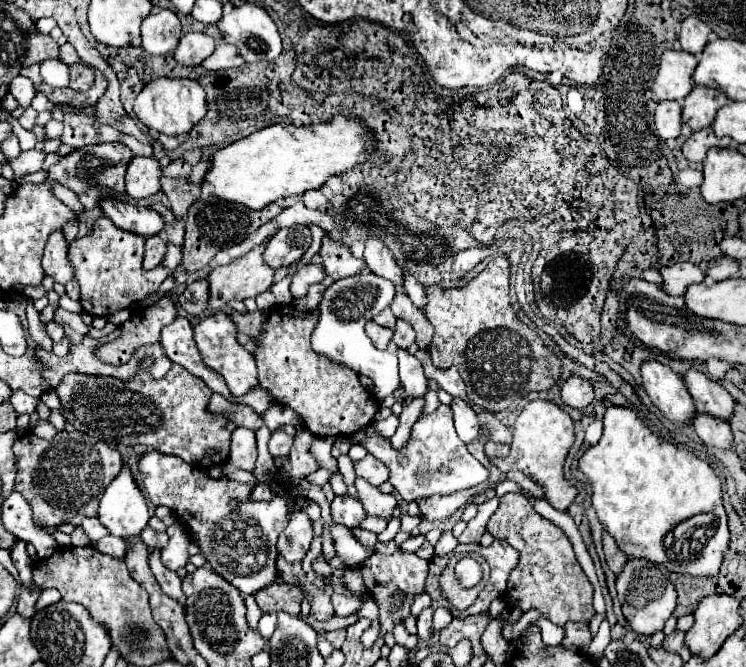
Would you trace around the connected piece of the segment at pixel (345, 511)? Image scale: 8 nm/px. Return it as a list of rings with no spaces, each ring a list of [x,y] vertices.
[[[348,495],[334,497],[330,507],[332,507],[332,519],[336,523],[340,523],[340,525],[350,527],[350,529],[358,527],[358,523],[366,517],[362,503],[358,499],[354,499],[354,497],[348,497]]]

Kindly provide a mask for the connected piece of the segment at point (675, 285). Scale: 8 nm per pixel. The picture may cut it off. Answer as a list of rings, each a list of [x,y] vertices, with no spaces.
[[[678,262],[669,266],[660,267],[662,275],[662,289],[670,295],[684,295],[686,287],[692,283],[704,281],[705,272],[698,265],[690,262]]]

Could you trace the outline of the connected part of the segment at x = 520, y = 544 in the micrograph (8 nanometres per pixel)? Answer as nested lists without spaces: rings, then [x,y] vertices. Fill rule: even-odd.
[[[508,493],[500,499],[500,505],[490,517],[486,529],[494,537],[506,539],[520,553],[518,565],[512,569],[506,593],[502,595],[506,607],[520,609],[522,613],[538,609],[544,619],[560,627],[564,627],[568,621],[590,623],[590,619],[596,615],[592,607],[594,589],[576,559],[570,539],[558,525],[540,517],[530,501],[520,493]]]

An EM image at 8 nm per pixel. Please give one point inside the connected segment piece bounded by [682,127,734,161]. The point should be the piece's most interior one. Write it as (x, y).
(695, 148)

